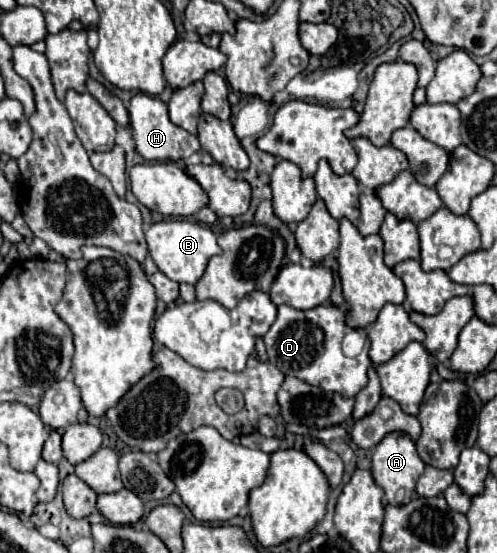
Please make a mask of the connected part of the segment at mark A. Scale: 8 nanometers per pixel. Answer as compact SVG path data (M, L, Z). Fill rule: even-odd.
M389 432L377 446L371 458L371 472L375 482L385 490L385 504L400 506L405 502L410 502L411 494L415 490L415 482L417 478L423 474L425 470L425 462L419 458L417 450L415 450L415 442L405 434L405 432ZM404 489L403 502L401 499L400 490Z

